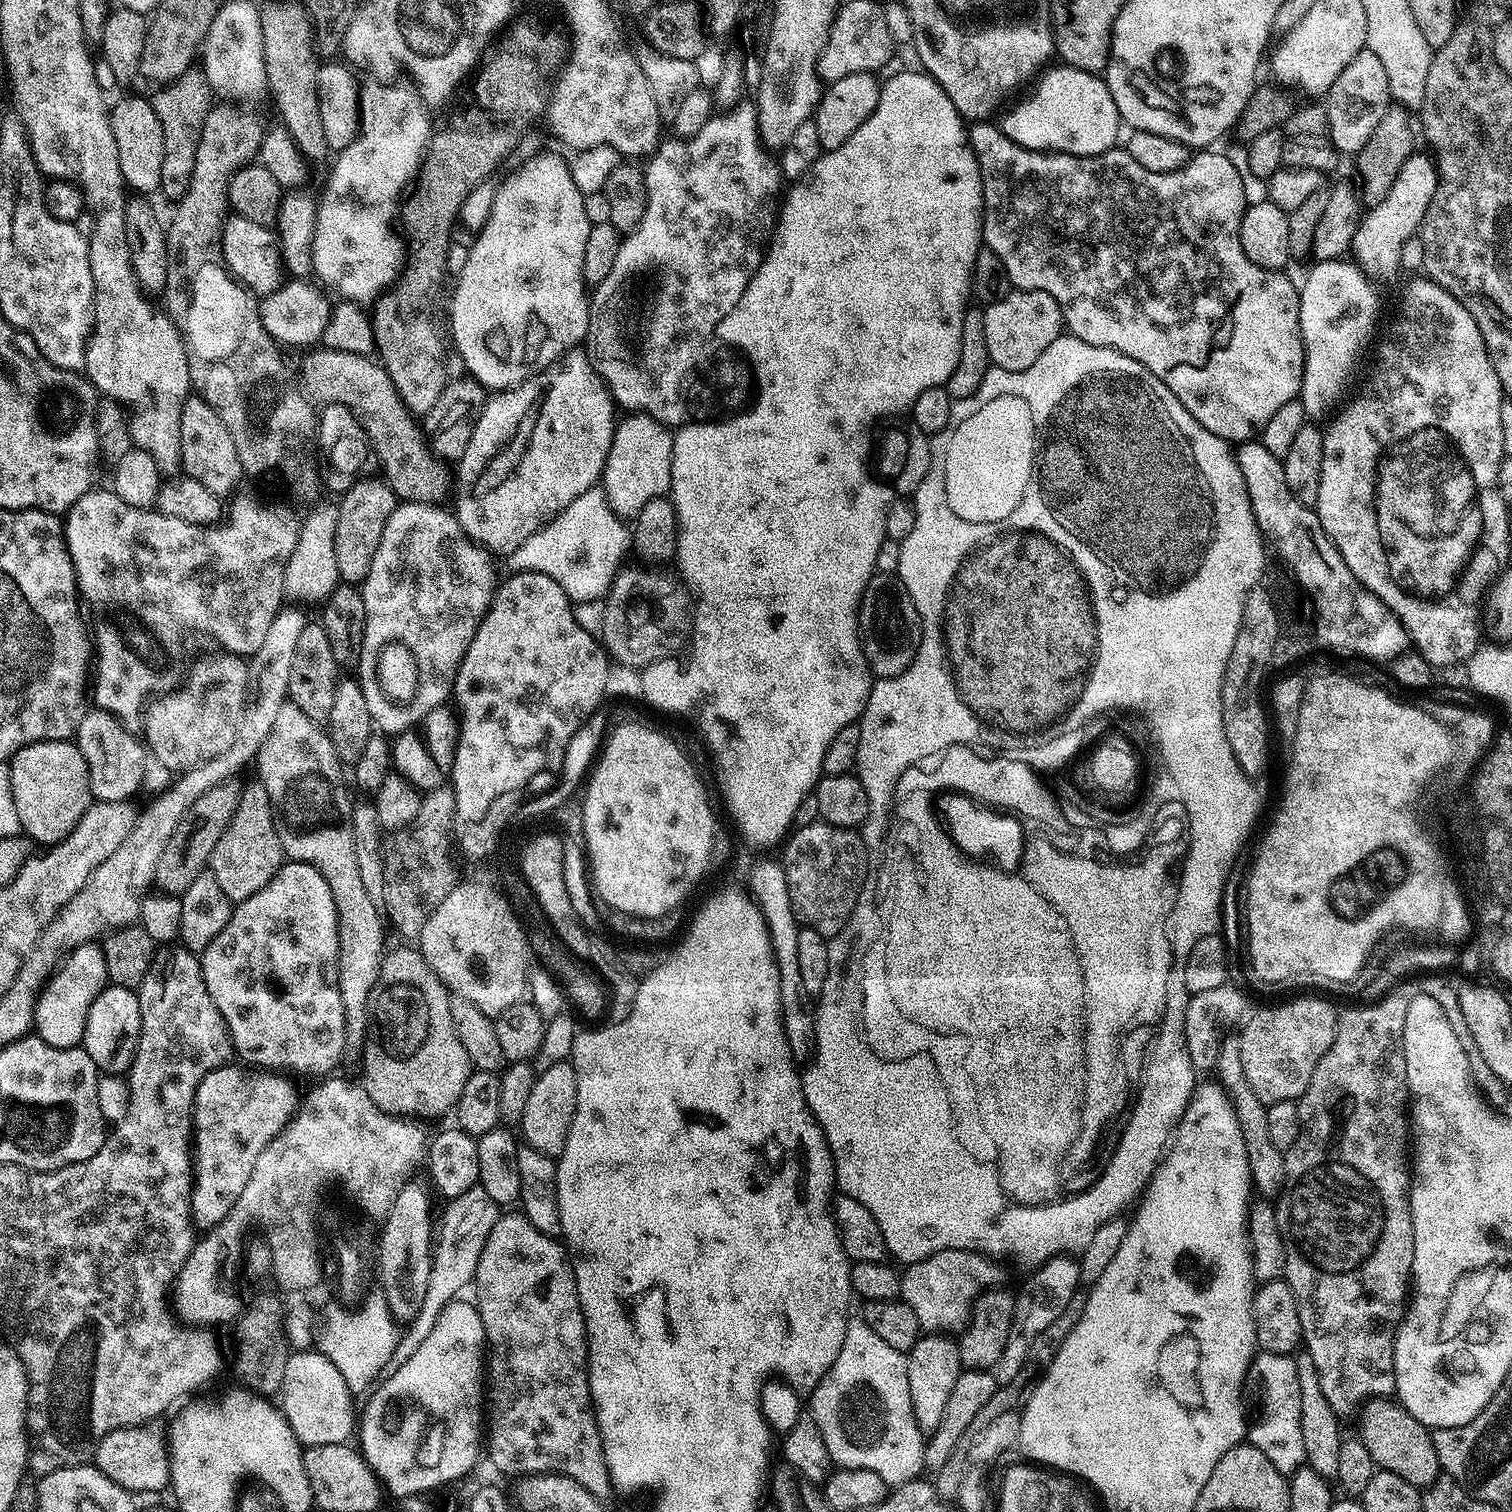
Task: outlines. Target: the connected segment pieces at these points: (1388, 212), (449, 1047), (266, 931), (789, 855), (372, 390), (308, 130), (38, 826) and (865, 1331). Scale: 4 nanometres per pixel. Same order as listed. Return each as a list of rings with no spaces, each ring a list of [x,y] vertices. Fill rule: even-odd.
[[[1414,154],[1406,158],[1402,170],[1398,170],[1398,178],[1394,178],[1394,186],[1390,186],[1390,194],[1382,202],[1373,205],[1361,219],[1358,230],[1354,234],[1350,252],[1355,263],[1359,264],[1370,276],[1379,280],[1388,280],[1395,272],[1401,271],[1402,246],[1420,231],[1420,223],[1424,220],[1428,207],[1438,187],[1438,168],[1428,156]]]
[[[415,947],[396,948],[385,951],[384,961],[378,970],[378,982],[374,982],[374,990],[370,990],[368,999],[368,1028],[364,1031],[362,1047],[364,1047],[364,1065],[360,1068],[359,1083],[363,1084],[366,1094],[384,1112],[389,1112],[392,1116],[407,1116],[409,1118],[424,1118],[420,1116],[438,1116],[442,1112],[455,1109],[458,1098],[462,1094],[462,1086],[466,1086],[468,1077],[472,1075],[474,1069],[466,1050],[462,1047],[462,1042],[458,1042],[458,1034],[454,1034],[454,1022],[450,1022],[450,993],[445,988],[444,983],[430,970],[430,966],[424,961],[424,956]]]
[[[286,862],[278,870],[278,874],[274,874],[274,878],[270,882],[266,882],[266,886],[262,886],[262,890],[258,890],[258,894],[250,894],[250,898],[239,901],[233,907],[232,916],[226,922],[226,926],[222,930],[222,934],[218,934],[218,938],[214,938],[214,942],[210,942],[210,946],[206,946],[206,950],[200,956],[200,965],[202,966],[202,974],[204,975],[204,981],[206,982],[206,990],[210,990],[210,998],[214,998],[214,1006],[218,1006],[218,1010],[222,1014],[222,1018],[226,1022],[228,1032],[232,1036],[233,1049],[241,1056],[245,1065],[251,1066],[256,1070],[278,1070],[274,1068],[285,1068],[288,1072],[301,1072],[304,1076],[316,1076],[312,1078],[324,1078],[329,1074],[337,1071],[336,1063],[344,1056],[344,1044],[348,1040],[348,1032],[345,1030],[346,1026],[346,1014],[344,1013],[344,1006],[342,1004],[342,994],[340,993],[340,987],[337,981],[331,976],[328,977],[328,967],[337,963],[340,955],[340,939],[338,938],[338,918],[336,917],[336,907],[334,906],[334,898],[330,894],[330,886],[326,886],[326,878],[322,878],[322,874],[318,874],[318,870],[314,866],[309,864],[297,864],[295,862]]]
[[[817,822],[796,828],[783,848],[782,863],[797,921],[803,927],[818,930],[823,936],[837,936],[848,924],[856,903],[862,899],[860,891],[868,880],[870,861],[863,835],[851,828]]]
[[[323,346],[303,354],[298,373],[303,395],[317,400],[320,406],[341,404],[352,413],[353,421],[364,427],[368,444],[384,471],[382,479],[391,486],[393,494],[401,501],[414,504],[443,501],[443,496],[450,492],[450,474],[433,456],[423,431],[412,422],[413,417],[396,395],[396,388],[383,365],[372,356],[346,354]]]
[[[267,8],[260,17],[264,35],[264,79],[272,91],[272,100],[280,111],[282,126],[292,137],[297,151],[305,161],[320,160],[330,152],[322,134],[322,120],[318,114],[316,69],[318,58],[314,53],[312,30],[303,15],[296,16],[292,8]]]
[[[43,740],[37,744],[28,744],[24,748],[19,748],[10,757],[8,773],[14,794],[14,810],[18,810],[18,822],[23,835],[29,841],[37,840],[38,843],[44,844],[40,846],[51,846],[64,840],[72,833],[74,826],[78,826],[82,814],[86,814],[88,805],[93,803],[92,788],[88,785],[88,767],[80,749],[72,740]]]
[[[862,1318],[849,1319],[846,1338],[842,1350],[838,1350],[838,1358],[834,1358],[834,1366],[811,1389],[810,1396],[810,1411],[814,1414],[814,1422],[818,1422],[818,1430],[822,1430],[822,1439],[826,1441],[826,1450],[830,1450],[833,1465],[874,1470],[874,1474],[889,1486],[910,1482],[925,1471],[926,1433],[912,1413],[908,1357],[882,1342]]]

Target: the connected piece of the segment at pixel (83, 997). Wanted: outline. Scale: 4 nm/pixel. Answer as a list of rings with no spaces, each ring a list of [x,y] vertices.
[[[99,943],[83,944],[68,953],[40,989],[32,1018],[35,1035],[43,1038],[50,1046],[59,1048],[83,1045],[86,1014],[90,1014],[94,998],[98,998],[100,991],[107,988],[109,983],[104,949]]]

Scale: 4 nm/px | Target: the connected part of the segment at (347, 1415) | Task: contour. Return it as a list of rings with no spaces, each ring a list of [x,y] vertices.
[[[319,1350],[295,1351],[286,1364],[281,1384],[281,1411],[294,1430],[301,1445],[334,1445],[345,1443],[356,1428],[356,1413],[352,1406],[353,1393],[346,1380]]]

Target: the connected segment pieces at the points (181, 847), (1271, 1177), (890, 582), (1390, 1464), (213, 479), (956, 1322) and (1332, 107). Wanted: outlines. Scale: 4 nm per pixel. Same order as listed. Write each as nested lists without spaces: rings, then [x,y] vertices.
[[[239,779],[224,780],[218,786],[210,786],[181,820],[176,821],[174,834],[170,834],[170,842],[166,842],[166,850],[162,850],[162,858],[158,858],[155,885],[165,892],[182,894],[211,865],[214,846],[218,846],[218,838],[226,834],[226,828],[238,810],[242,784]]]
[[[1229,1034],[1224,1037],[1222,1046],[1218,1050],[1218,1062],[1214,1069],[1214,1076],[1230,1098],[1232,1109],[1238,1118],[1238,1130],[1242,1130],[1242,1142],[1246,1142],[1246,1158],[1250,1162],[1253,1189],[1264,1198],[1279,1196],[1286,1178],[1284,1153],[1280,1152],[1278,1146],[1274,1146],[1274,1142],[1270,1139],[1268,1119],[1266,1119],[1268,1105],[1261,1102],[1258,1094],[1254,1094],[1250,1082],[1246,1082],[1246,1070],[1242,1070],[1239,1035]]]
[[[873,574],[860,599],[860,644],[873,677],[897,676],[914,662],[922,638],[920,615],[892,574]]]
[[[1384,1398],[1369,1403],[1366,1411],[1364,1426],[1358,1436],[1363,1440],[1366,1450],[1370,1450],[1370,1458],[1374,1458],[1377,1469],[1398,1474],[1398,1478],[1406,1478],[1410,1486],[1421,1490],[1431,1487],[1440,1479],[1442,1469],[1438,1454],[1434,1450],[1432,1433],[1425,1424],[1418,1423],[1399,1403]]]
[[[199,394],[189,395],[188,401],[182,406],[180,468],[183,475],[194,478],[194,482],[202,482],[206,490],[221,498],[235,493],[236,483],[245,475],[237,447],[230,438],[230,430],[226,430],[226,422],[218,418],[215,410]]]
[[[946,1249],[925,1260],[907,1265],[900,1278],[900,1295],[918,1314],[921,1329],[928,1334],[956,1334],[967,1328],[972,1304],[981,1292],[999,1285],[1000,1268],[991,1255],[966,1249]]]
[[[1366,46],[1351,60],[1350,66],[1346,66],[1346,70],[1342,70],[1338,78],[1334,78],[1334,86],[1330,86],[1330,90],[1326,93],[1327,137],[1332,141],[1332,145],[1342,154],[1360,152],[1362,146],[1366,146],[1366,141],[1370,139],[1370,134],[1374,134],[1382,114],[1386,114],[1391,100],[1386,70],[1380,59]]]

